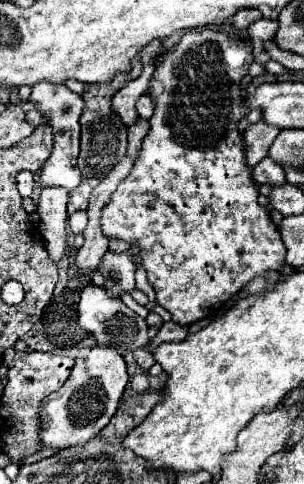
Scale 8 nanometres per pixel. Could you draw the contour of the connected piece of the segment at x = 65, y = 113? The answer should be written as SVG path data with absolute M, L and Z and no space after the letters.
M39 81L33 85L31 91L31 103L35 107L49 115L49 125L53 127L55 133L55 145L51 151L51 157L45 161L43 171L41 171L41 187L65 187L73 191L81 183L81 173L77 169L77 157L79 157L79 137L81 137L81 125L79 125L79 115L83 109L83 99L81 95L69 91L65 85L55 85L49 81Z

